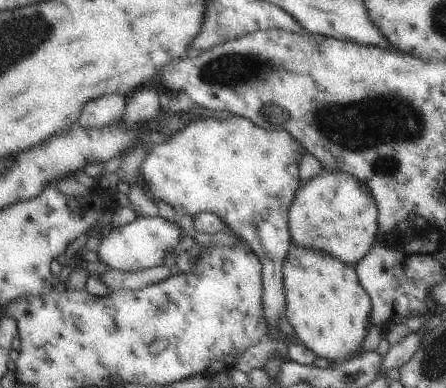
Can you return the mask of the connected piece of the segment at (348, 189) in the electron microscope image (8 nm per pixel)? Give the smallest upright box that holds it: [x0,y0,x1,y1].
[289,172,378,265]

